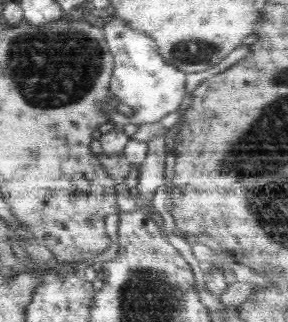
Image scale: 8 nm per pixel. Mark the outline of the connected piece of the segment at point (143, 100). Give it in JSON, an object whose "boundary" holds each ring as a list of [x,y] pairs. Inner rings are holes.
{"boundary":[[[114,16],[111,21],[104,24],[104,35],[114,57],[114,70],[109,84],[109,96],[107,102],[103,102],[107,115],[107,120],[112,120],[115,126],[133,124],[136,126],[151,124],[153,121],[160,121],[161,118],[175,112],[179,108],[185,96],[185,77],[186,73],[179,70],[176,66],[169,64],[159,53],[156,42],[144,32],[137,32],[130,28],[126,22]],[[119,106],[123,106],[126,111],[119,111]]]}

